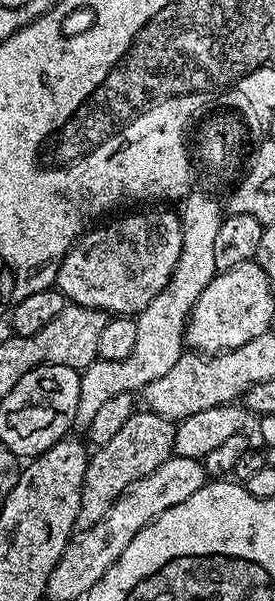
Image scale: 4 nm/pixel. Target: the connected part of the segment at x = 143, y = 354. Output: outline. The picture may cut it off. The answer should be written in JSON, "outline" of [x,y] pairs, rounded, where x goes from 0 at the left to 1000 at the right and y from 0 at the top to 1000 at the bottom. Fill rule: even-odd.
{"outline":[[[789,185],[756,190],[738,200],[745,201],[720,211],[705,231],[702,226],[695,231],[695,265],[709,293],[695,316],[662,336],[665,351],[655,349],[651,354],[658,364],[651,436],[629,448],[629,456],[607,471],[607,478],[593,478],[593,484],[578,491],[564,491],[564,498],[549,498],[549,504],[535,504],[535,511],[516,521],[495,522],[491,564],[462,597],[433,597],[429,601],[356,597],[331,602],[313,614],[291,616],[295,636],[287,637],[284,676],[273,677],[262,705],[280,714],[284,710],[295,712],[295,717],[324,715],[331,697],[345,697],[349,686],[360,684],[360,677],[375,677],[375,671],[389,671],[389,664],[495,656],[495,647],[498,652],[524,649],[527,642],[553,637],[564,631],[578,631],[582,626],[607,624],[607,617],[622,617],[622,611],[636,611],[636,604],[665,586],[673,544],[695,517],[709,511],[724,491],[738,491],[753,471],[767,471],[767,464],[785,461],[796,453],[782,444],[782,396],[785,386],[807,376],[818,351],[807,333],[800,338],[782,324],[796,324],[807,319],[811,324],[822,319],[818,309],[833,306],[833,309],[844,309],[873,296],[887,283],[895,266],[891,238],[898,235],[891,215],[898,216],[898,208],[865,190],[840,185]]]}

